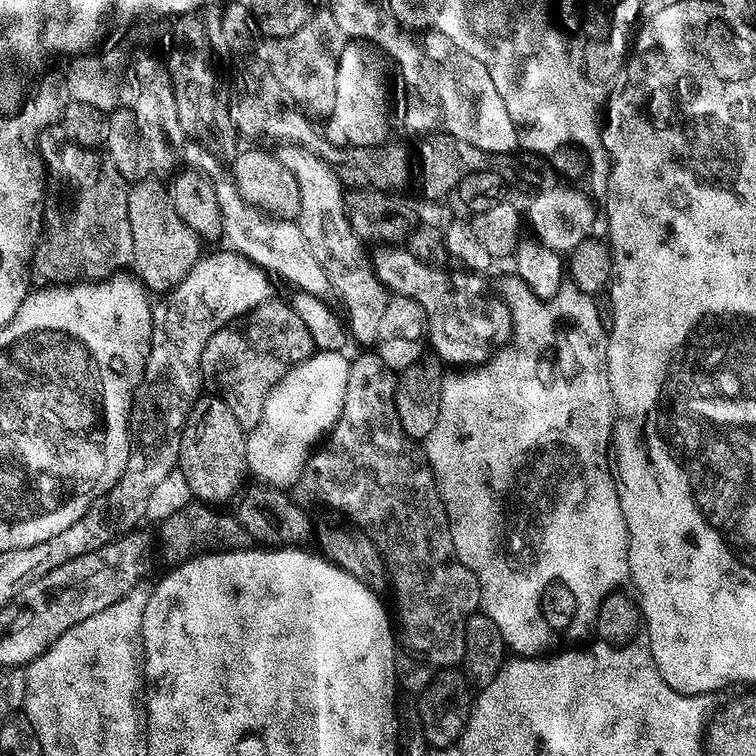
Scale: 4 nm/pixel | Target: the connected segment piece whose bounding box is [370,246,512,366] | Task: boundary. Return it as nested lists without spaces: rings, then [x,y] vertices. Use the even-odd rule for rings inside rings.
[[[390,246],[373,251],[370,257],[377,278],[389,293],[405,296],[422,306],[427,343],[441,361],[456,364],[452,366],[483,364],[497,348],[508,343],[512,335],[512,315],[503,300],[484,293],[479,275],[468,274],[465,280],[459,280],[456,276],[447,276],[443,267],[423,264],[408,251]]]

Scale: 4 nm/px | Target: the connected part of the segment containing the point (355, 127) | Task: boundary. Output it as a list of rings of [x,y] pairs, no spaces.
[[[348,42],[348,44],[343,49],[339,49],[338,55],[340,58],[340,65],[338,66],[338,102],[336,103],[336,108],[333,110],[331,119],[336,120],[335,131],[337,133],[346,134],[347,143],[354,147],[378,147],[380,145],[386,145],[389,143],[390,137],[388,137],[388,131],[392,128],[392,108],[388,105],[388,80],[384,77],[384,68],[380,65],[380,60],[371,52],[373,49],[369,47],[367,43],[364,42]]]

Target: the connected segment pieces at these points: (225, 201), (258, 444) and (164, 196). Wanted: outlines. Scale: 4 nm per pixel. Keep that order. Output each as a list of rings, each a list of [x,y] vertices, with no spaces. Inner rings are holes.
[[[228,178],[216,184],[216,197],[222,214],[223,239],[228,240],[227,247],[231,251],[252,260],[269,274],[277,272],[286,283],[301,288],[299,291],[305,296],[324,298],[333,291],[326,270],[322,270],[306,238],[302,238],[299,223],[291,220],[274,220],[259,212],[257,208],[251,208],[238,194],[235,183]]]
[[[316,350],[309,354],[309,356],[303,360],[301,364],[292,365],[291,370],[289,370],[289,372],[287,372],[285,376],[283,376],[282,379],[274,385],[274,387],[270,390],[270,394],[265,398],[264,405],[260,408],[262,410],[262,418],[258,418],[260,428],[256,426],[251,428],[256,432],[256,436],[252,435],[250,432],[247,433],[247,436],[252,440],[252,448],[249,448],[249,446],[246,445],[246,452],[272,452],[272,457],[266,461],[267,467],[284,468],[284,476],[288,479],[288,482],[295,482],[299,476],[304,473],[304,466],[308,463],[309,455],[314,448],[312,443],[314,443],[320,435],[323,437],[325,434],[331,433],[336,426],[338,418],[341,416],[342,406],[345,404],[346,385],[349,381],[349,366],[351,364],[349,357],[346,358],[344,355],[345,353],[342,353],[341,351],[334,352]]]
[[[155,178],[137,180],[128,190],[128,213],[130,214],[130,234],[134,238],[134,254],[131,267],[134,275],[149,293],[167,294],[186,278],[186,274],[201,255],[201,241],[190,231],[179,218],[172,205],[172,198],[167,187],[163,188]]]

